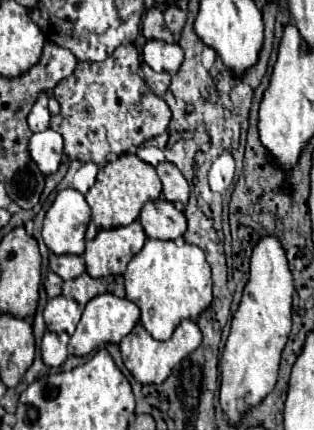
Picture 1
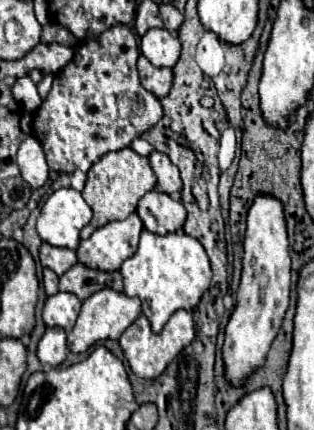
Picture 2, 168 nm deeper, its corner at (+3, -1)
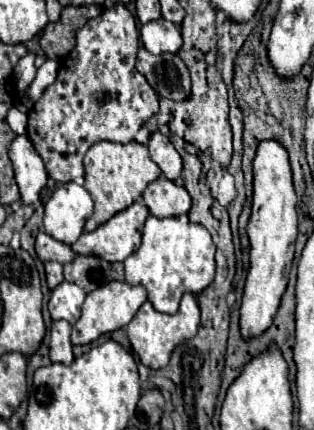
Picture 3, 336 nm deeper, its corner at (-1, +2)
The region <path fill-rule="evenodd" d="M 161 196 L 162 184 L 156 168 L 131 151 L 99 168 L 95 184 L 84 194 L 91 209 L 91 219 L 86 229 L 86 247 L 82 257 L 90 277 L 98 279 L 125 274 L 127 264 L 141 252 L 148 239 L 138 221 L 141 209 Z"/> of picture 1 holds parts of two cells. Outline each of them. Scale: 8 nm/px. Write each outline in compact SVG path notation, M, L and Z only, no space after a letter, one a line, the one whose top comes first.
M133 152L116 157L99 168L95 184L84 194L91 209L91 219L85 239L94 239L99 231L131 225L139 220L139 214L149 201L157 201L162 196L162 184L156 168L139 159Z
M141 223L99 231L94 239L86 240L83 256L86 273L94 279L125 274L127 264L141 252L148 239Z

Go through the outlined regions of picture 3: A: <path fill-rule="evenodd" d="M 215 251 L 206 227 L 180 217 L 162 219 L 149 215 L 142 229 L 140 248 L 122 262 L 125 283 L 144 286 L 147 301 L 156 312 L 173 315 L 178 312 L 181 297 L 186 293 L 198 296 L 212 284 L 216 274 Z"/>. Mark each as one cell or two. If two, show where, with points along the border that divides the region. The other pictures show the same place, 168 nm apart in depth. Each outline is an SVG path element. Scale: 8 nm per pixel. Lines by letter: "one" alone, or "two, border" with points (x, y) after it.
A: one

